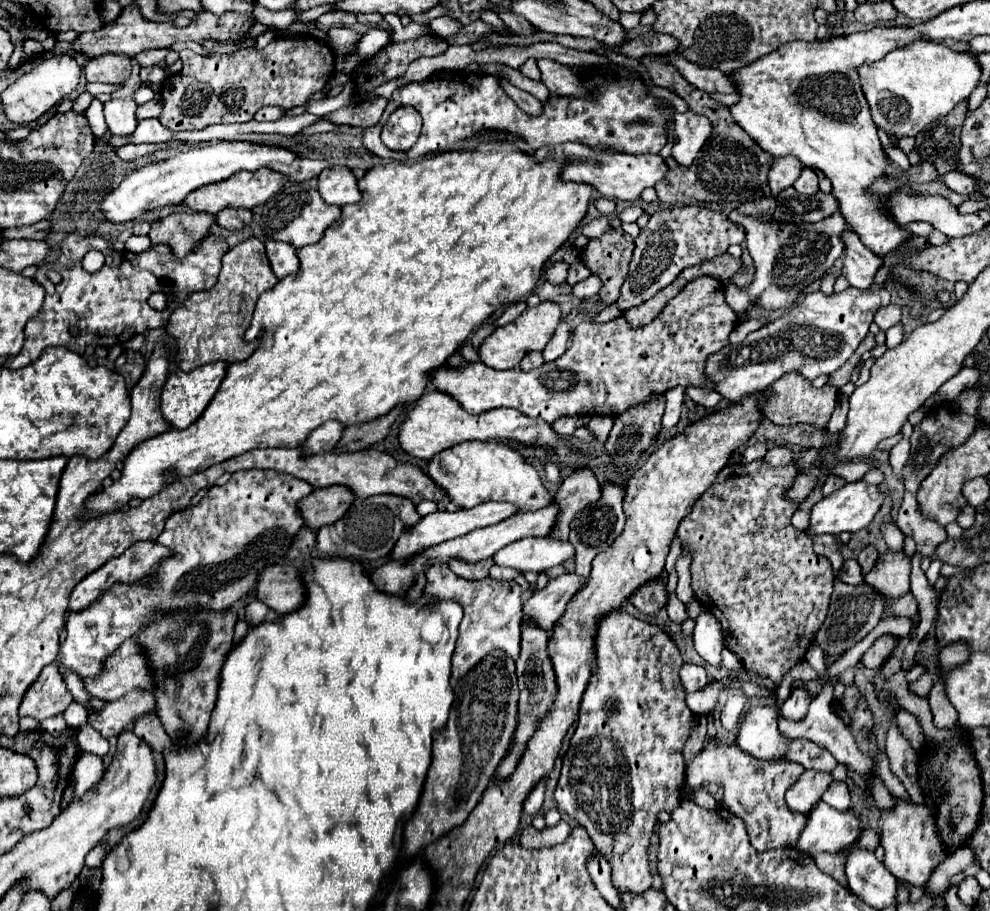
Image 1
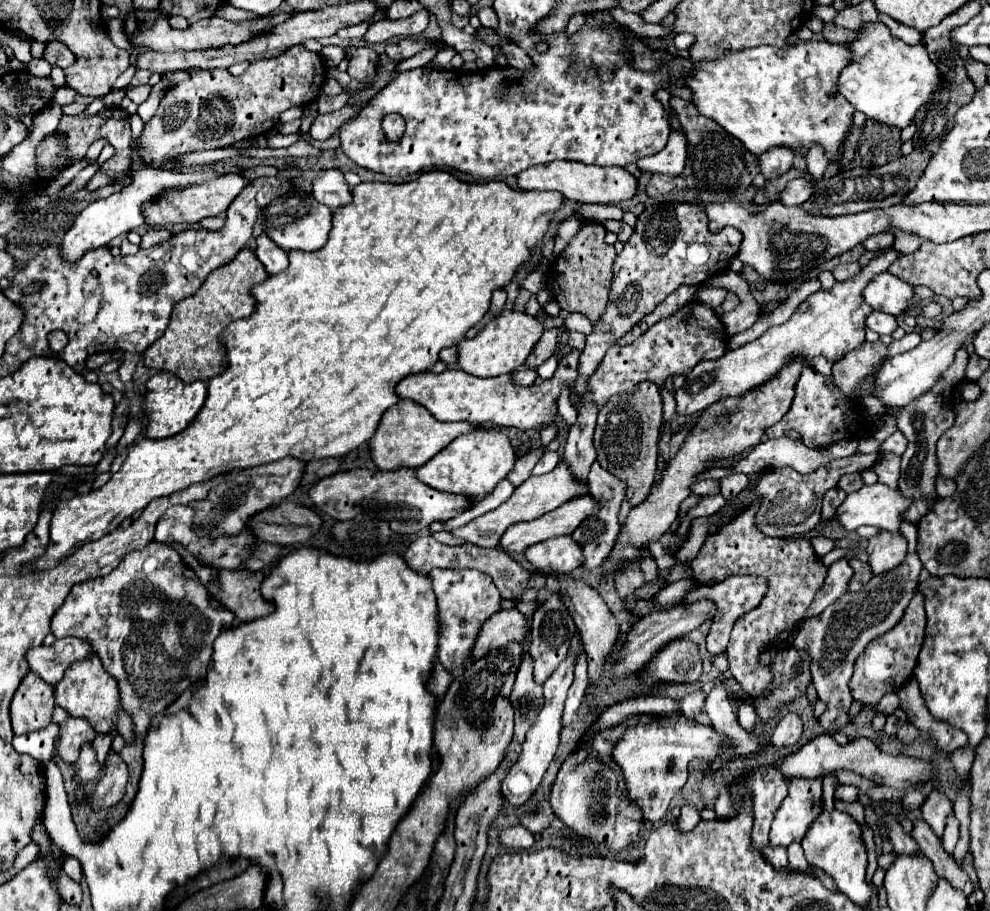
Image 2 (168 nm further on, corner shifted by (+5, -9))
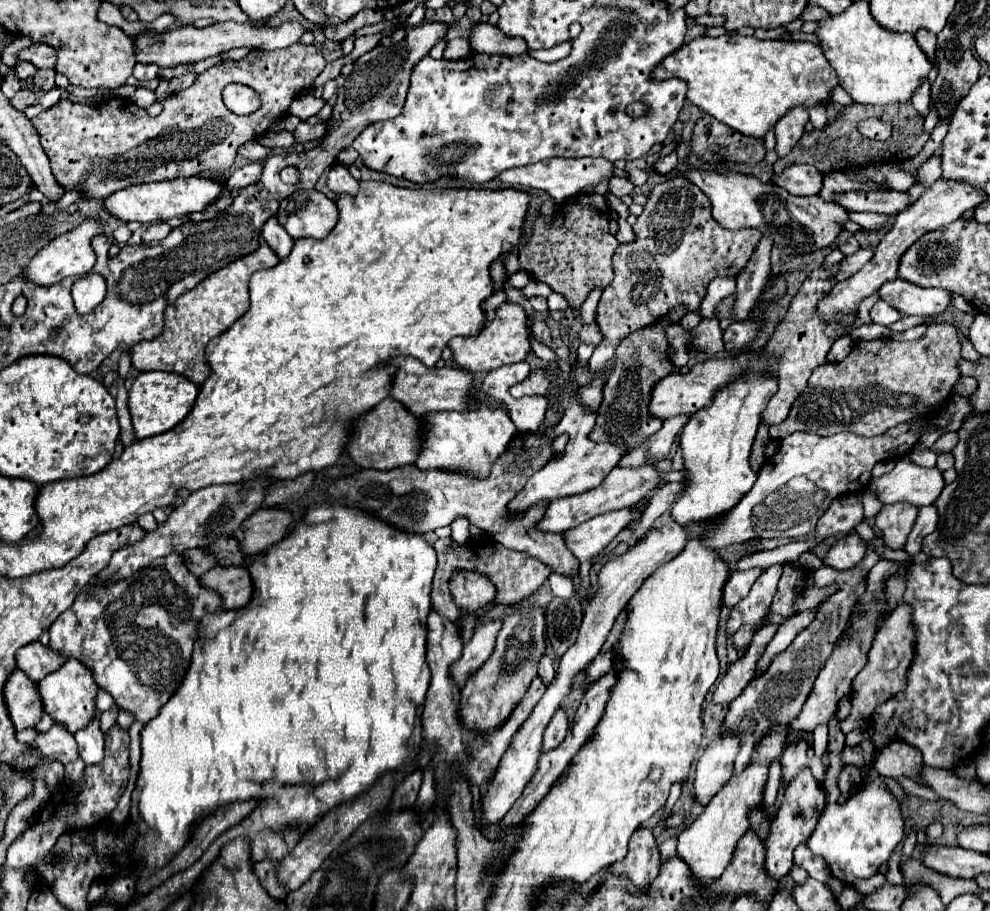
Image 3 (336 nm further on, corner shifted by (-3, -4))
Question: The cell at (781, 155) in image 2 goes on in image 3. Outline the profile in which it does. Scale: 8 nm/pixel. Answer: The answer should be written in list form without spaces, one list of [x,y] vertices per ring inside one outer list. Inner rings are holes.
[[[797,106],[791,108],[785,116],[781,116],[775,124],[775,136],[777,136],[777,154],[779,158],[789,154],[791,148],[797,144],[797,140],[801,138],[801,134],[805,132],[805,124],[809,120],[807,108],[805,106]]]

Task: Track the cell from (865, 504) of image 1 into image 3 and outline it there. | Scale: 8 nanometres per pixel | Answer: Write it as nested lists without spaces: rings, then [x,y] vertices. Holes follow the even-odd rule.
[[[909,458],[897,460],[895,468],[881,478],[873,478],[869,488],[877,490],[883,504],[909,502],[915,506],[933,504],[945,486],[943,472],[935,468],[921,468]]]

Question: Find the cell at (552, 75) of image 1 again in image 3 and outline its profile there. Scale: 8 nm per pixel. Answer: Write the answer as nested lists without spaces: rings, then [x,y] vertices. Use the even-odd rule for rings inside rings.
[[[475,22],[469,34],[469,48],[475,54],[509,52],[509,56],[513,56],[525,52],[525,40],[503,36],[503,32],[499,32],[499,28],[489,22]]]

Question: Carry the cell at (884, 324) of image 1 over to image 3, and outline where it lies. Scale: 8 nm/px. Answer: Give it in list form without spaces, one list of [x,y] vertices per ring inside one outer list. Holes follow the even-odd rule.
[[[883,300],[875,302],[875,306],[871,308],[871,320],[873,320],[875,324],[889,326],[889,324],[897,322],[901,316],[903,316],[903,314],[899,314],[895,308],[891,308],[891,306],[889,306],[887,302],[883,302]]]

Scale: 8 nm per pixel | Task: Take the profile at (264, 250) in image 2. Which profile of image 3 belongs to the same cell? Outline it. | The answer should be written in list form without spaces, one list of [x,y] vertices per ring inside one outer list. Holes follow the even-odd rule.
[[[275,216],[265,222],[261,234],[263,234],[263,238],[267,240],[267,244],[273,248],[273,252],[275,252],[281,260],[283,260],[285,256],[289,256],[295,240],[285,232],[283,226],[279,226],[279,220],[275,220]]]

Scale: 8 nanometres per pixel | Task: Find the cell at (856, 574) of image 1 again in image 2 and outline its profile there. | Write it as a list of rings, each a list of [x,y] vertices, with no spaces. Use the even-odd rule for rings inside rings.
[[[839,559],[829,567],[827,579],[823,589],[819,591],[819,597],[815,597],[815,605],[811,605],[811,617],[819,615],[827,605],[831,605],[835,599],[839,599],[843,593],[847,593],[847,585],[853,577],[853,569],[847,559]]]

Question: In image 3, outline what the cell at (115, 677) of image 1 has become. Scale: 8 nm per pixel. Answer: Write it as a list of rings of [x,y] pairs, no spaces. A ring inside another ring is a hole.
[[[67,660],[59,670],[51,672],[49,676],[37,682],[37,692],[43,702],[43,712],[47,712],[57,724],[65,726],[71,734],[87,726],[89,720],[93,720],[97,690],[99,686],[95,684],[91,670],[85,668],[85,664],[79,664],[79,660]]]

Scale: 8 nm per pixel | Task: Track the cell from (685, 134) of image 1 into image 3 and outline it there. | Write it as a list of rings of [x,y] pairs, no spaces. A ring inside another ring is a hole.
[[[671,152],[671,154],[667,154],[667,156],[661,156],[661,158],[657,158],[655,162],[653,162],[653,170],[655,172],[659,172],[659,174],[669,174],[669,172],[673,172],[677,168],[677,154],[675,152]]]

